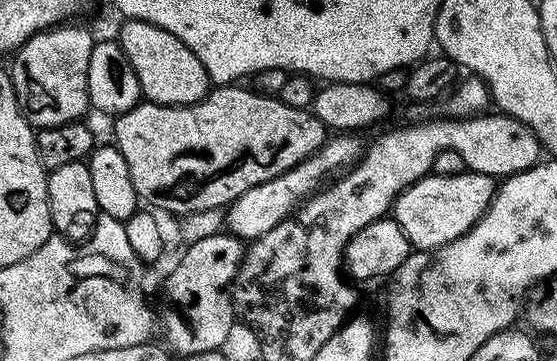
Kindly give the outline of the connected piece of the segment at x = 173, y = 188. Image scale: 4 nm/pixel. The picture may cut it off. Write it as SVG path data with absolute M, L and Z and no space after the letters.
M244 84L217 85L215 88L209 89L206 97L189 106L159 106L156 102L141 100L137 106L130 108L130 112L119 115L115 122L116 138L114 138L114 144L122 152L122 160L126 160L126 168L130 168L130 180L134 180L134 192L137 199L157 211L165 210L166 213L173 214L173 216L202 212L205 208L227 208L231 206L234 200L238 200L238 196L242 196L242 192L246 192L258 184L266 184L280 174L285 174L286 171L294 169L299 162L306 160L314 152L323 148L324 143L330 137L328 127L322 124L322 120L318 120L318 116L312 114L311 109L291 106L281 102L279 97L259 93L252 88L247 90Z

